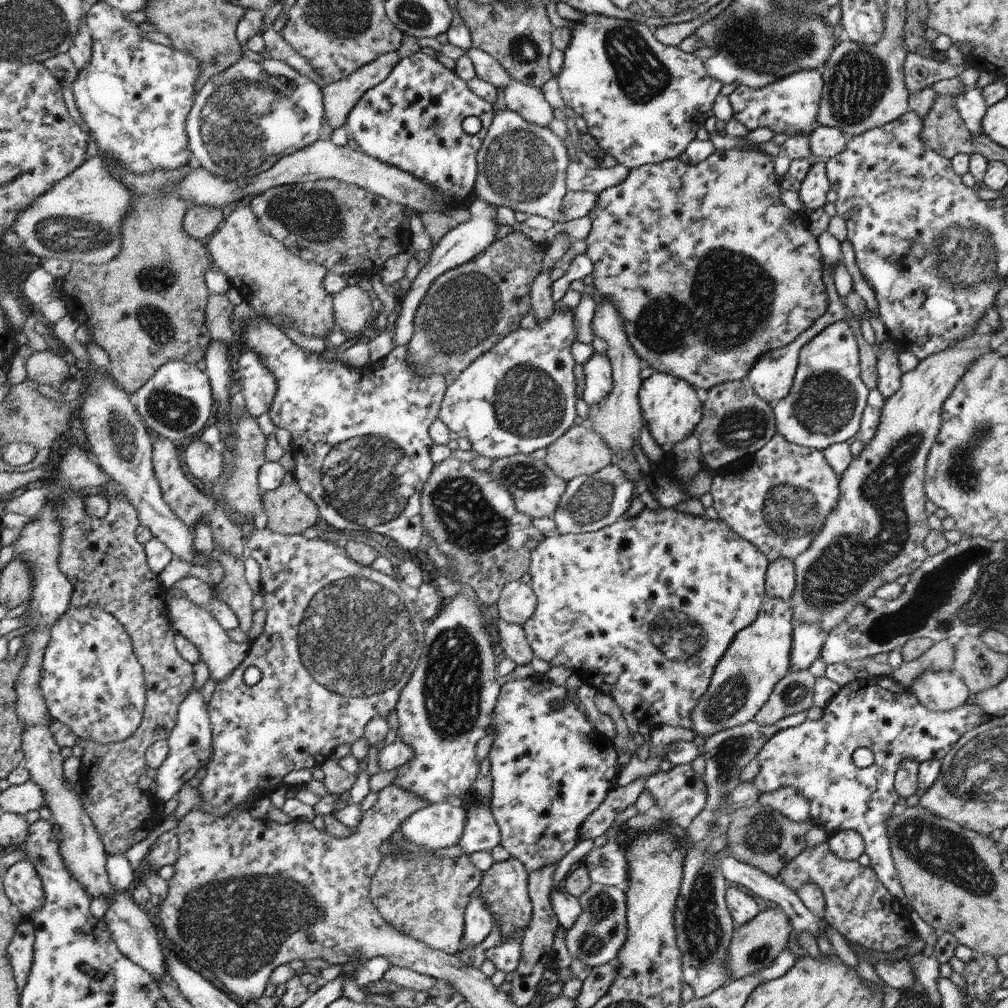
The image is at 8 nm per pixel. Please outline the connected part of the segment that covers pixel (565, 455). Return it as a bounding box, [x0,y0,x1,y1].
[544,423,614,482]

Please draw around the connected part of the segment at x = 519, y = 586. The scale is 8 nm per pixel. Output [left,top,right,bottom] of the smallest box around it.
[497,580,537,627]

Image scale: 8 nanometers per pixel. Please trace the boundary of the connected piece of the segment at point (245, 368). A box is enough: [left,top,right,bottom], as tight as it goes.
[235,350,277,419]

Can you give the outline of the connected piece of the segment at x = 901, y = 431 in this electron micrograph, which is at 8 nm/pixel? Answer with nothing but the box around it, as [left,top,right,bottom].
[791,319,994,634]

